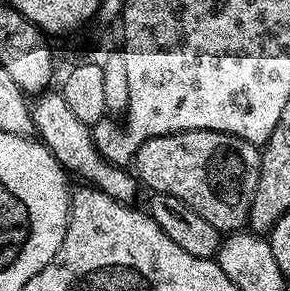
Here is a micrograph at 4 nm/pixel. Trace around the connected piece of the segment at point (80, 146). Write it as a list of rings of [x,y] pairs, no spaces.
[[[45,91],[39,94],[31,102],[31,107],[35,134],[69,174],[81,173],[88,180],[85,182],[89,186],[101,189],[115,201],[135,202],[136,189],[138,190],[137,178],[127,168],[112,165],[105,157],[101,157],[92,138],[91,128],[82,123],[82,119],[75,117],[70,107],[66,107],[66,99],[62,99],[59,91]]]

